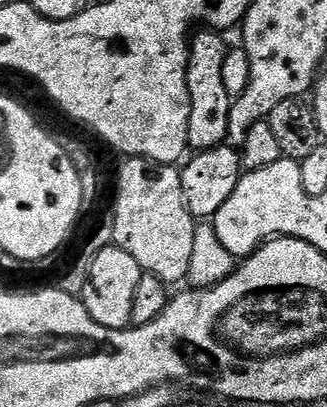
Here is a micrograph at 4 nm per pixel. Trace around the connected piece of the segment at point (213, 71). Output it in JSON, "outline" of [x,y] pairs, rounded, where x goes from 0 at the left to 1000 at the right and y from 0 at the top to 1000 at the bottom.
{"outline":[[[657,71],[612,74],[584,88],[575,108],[575,167],[569,170],[569,209],[581,229],[575,356],[590,373],[654,366],[697,342],[703,273],[716,241],[703,229],[691,229],[691,197],[679,192],[679,170],[703,108],[685,98],[688,88]]]}

